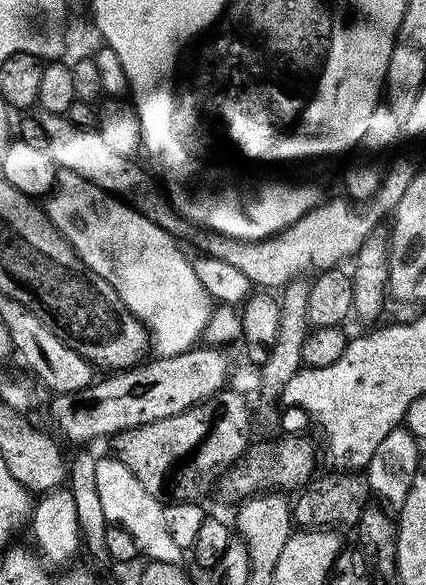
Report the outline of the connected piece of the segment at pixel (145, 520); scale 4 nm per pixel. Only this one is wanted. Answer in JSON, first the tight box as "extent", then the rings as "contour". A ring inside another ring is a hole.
{"extent":[96,458,185,564],"contour":[[[100,458],[96,465],[96,473],[97,494],[101,499],[101,508],[108,524],[125,529],[129,537],[137,541],[140,552],[144,556],[147,555],[148,560],[156,563],[182,564],[185,551],[173,542],[173,536],[169,534],[169,529],[165,525],[164,504],[154,499],[120,459]]]}

